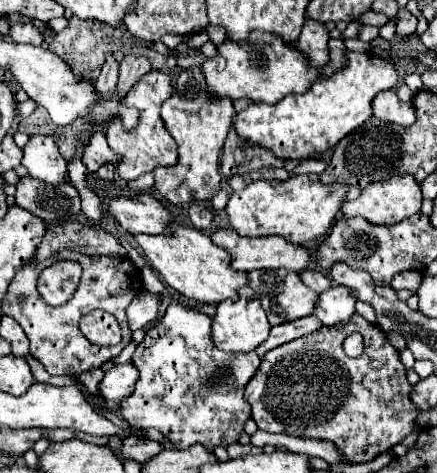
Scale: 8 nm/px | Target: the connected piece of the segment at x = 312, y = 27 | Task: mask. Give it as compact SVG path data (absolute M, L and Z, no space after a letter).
M308 19L302 27L302 35L296 41L296 45L314 67L320 67L328 63L328 39L328 29L320 21Z

